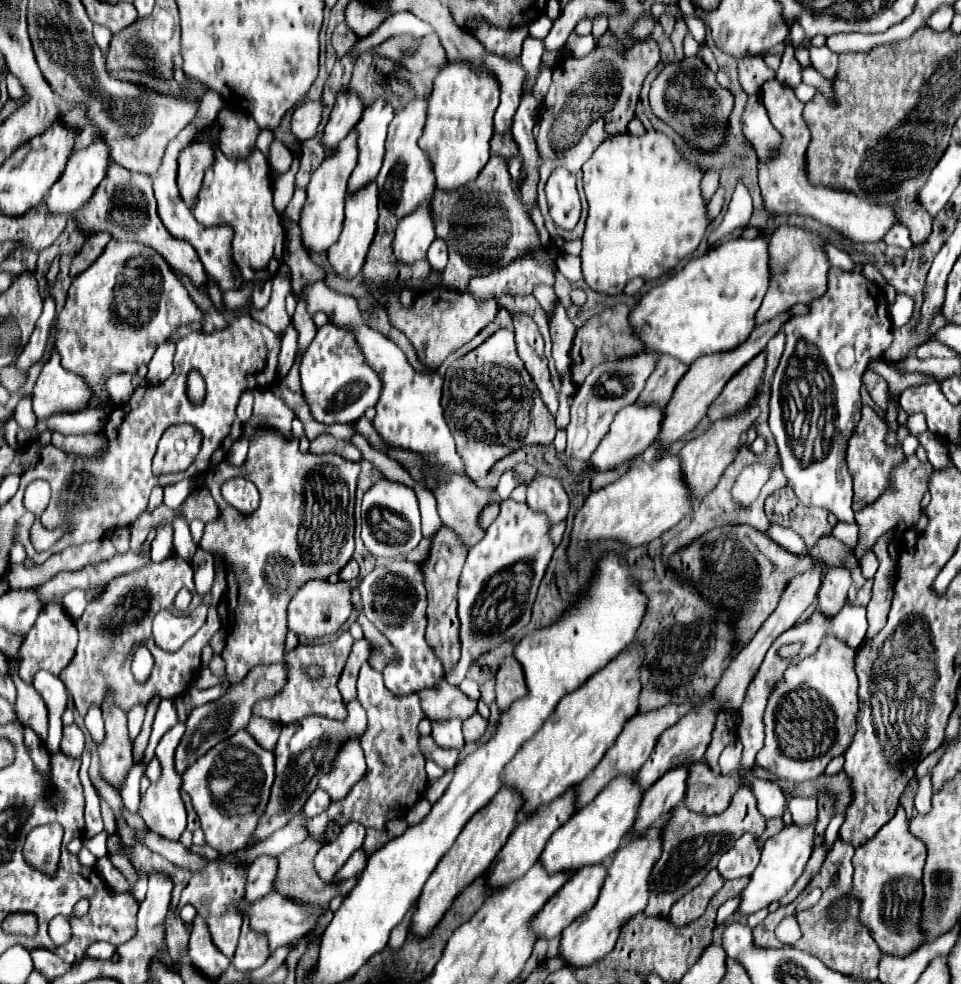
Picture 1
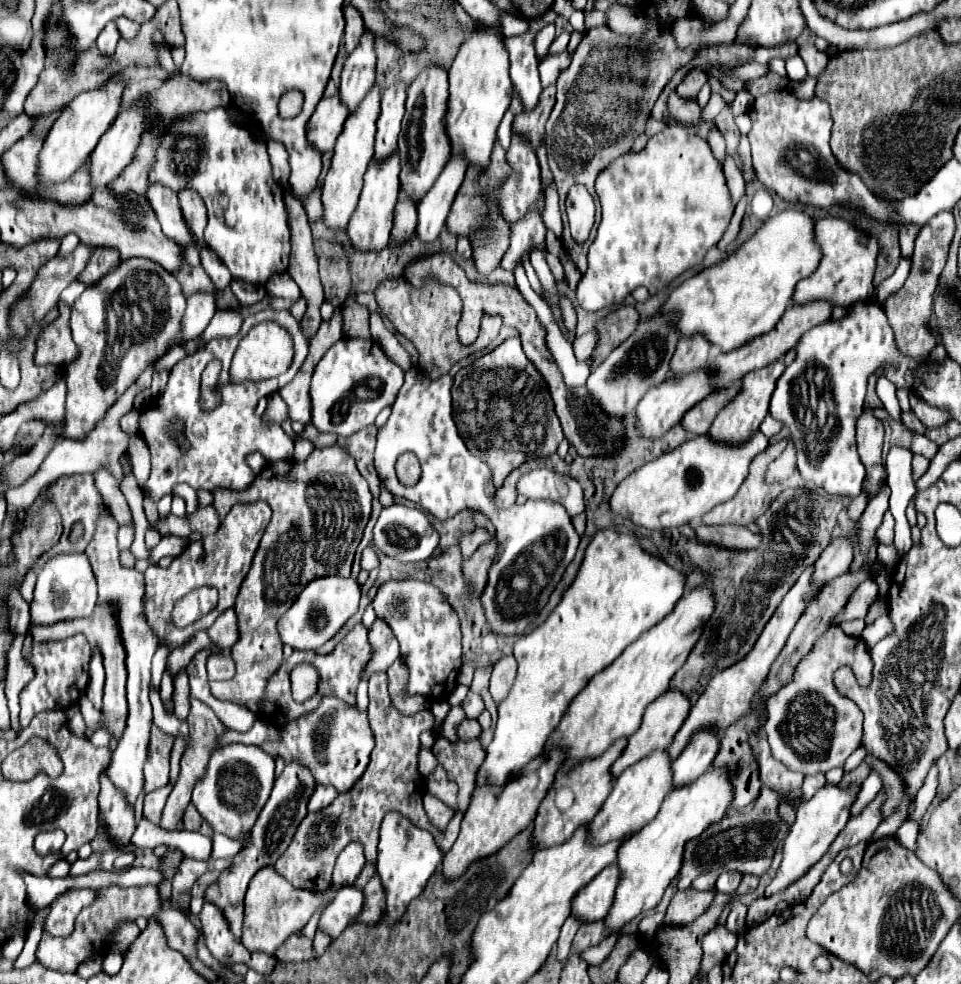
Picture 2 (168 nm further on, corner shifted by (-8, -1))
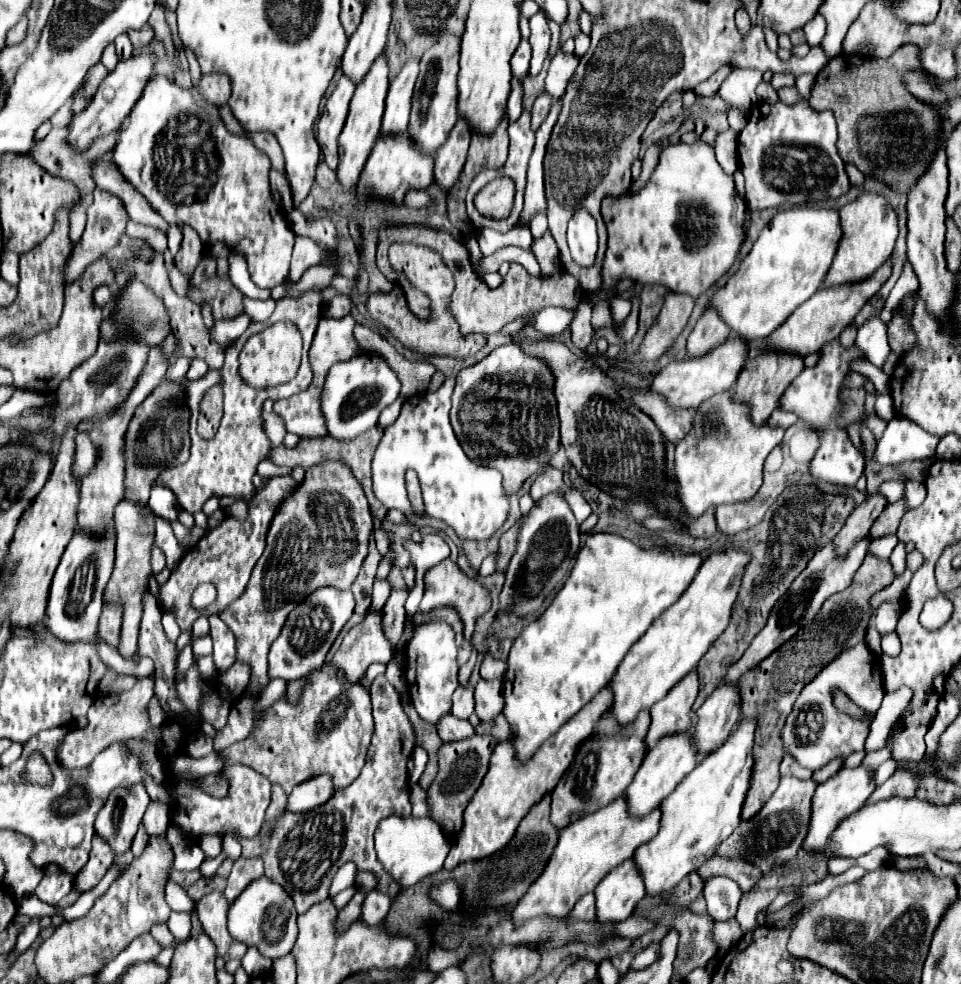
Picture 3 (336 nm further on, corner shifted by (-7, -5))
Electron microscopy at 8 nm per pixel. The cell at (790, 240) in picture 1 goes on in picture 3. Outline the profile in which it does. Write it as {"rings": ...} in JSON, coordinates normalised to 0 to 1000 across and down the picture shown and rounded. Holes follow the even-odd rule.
{"rings":[[[901,195],[893,199],[889,205],[880,207],[874,213],[874,226],[878,228],[876,230],[878,242],[874,246],[862,283],[857,285],[857,291],[874,291],[874,289],[889,289],[901,285],[922,266],[934,242],[934,220],[926,209],[926,205],[916,197]]]}

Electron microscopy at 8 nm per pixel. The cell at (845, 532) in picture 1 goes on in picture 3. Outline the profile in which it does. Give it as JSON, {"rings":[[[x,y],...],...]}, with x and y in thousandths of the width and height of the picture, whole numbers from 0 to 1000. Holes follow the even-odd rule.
{"rings":[[[939,487],[921,489],[916,493],[915,499],[922,505],[924,510],[935,509],[941,503],[941,489]]]}

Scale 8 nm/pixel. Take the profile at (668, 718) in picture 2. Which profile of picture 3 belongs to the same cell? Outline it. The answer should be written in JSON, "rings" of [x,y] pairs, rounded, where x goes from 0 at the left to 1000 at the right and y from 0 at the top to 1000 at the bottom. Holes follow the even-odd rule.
{"rings":[[[720,681],[689,711],[685,711],[676,720],[678,736],[676,736],[674,750],[672,750],[674,760],[681,760],[681,756],[693,746],[712,744],[716,740],[720,740],[718,722],[726,707],[726,697],[728,697],[726,683]]]}

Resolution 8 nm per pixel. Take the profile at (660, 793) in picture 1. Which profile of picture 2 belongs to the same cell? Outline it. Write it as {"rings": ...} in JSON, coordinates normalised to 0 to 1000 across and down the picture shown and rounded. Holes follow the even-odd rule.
{"rings":[[[740,742],[725,744],[713,764],[700,774],[700,799],[713,799],[725,793],[740,780],[740,774],[748,762],[748,748]]]}

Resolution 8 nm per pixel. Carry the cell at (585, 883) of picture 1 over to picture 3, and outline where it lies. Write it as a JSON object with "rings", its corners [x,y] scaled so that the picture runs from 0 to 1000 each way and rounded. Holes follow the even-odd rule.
{"rings":[[[649,874],[645,882],[637,882],[620,902],[622,935],[647,937],[658,931],[662,919],[672,911],[670,892],[660,874]]]}

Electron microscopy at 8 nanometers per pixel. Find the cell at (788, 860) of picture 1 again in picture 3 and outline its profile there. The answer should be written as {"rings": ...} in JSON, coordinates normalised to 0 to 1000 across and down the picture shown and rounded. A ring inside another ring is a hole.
{"rings":[[[891,778],[891,780],[874,780],[868,789],[864,789],[860,795],[851,797],[849,807],[845,811],[845,833],[843,833],[843,843],[841,850],[837,854],[837,864],[845,864],[845,862],[853,862],[855,858],[860,858],[862,850],[866,848],[866,843],[872,839],[872,835],[880,829],[884,829],[887,825],[891,825],[895,819],[901,817],[903,809],[909,805],[912,795],[909,795],[909,787],[901,780],[901,778]]]}

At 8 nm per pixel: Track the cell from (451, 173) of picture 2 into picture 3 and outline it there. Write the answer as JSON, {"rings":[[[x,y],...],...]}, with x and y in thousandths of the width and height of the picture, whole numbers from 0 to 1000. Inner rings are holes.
{"rings":[[[477,120],[466,142],[452,157],[454,187],[462,195],[466,195],[475,187],[475,183],[479,181],[479,175],[485,165],[487,146],[489,146],[489,126],[487,126],[487,122]]]}

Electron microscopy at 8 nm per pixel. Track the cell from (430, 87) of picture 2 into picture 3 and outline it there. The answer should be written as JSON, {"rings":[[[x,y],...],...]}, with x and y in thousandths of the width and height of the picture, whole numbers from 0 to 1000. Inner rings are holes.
{"rings":[[[460,35],[450,49],[445,49],[437,61],[437,77],[431,89],[431,104],[427,116],[425,134],[437,146],[439,154],[452,157],[466,140],[466,134],[475,126],[475,77],[477,77],[477,59],[479,59],[479,37]]]}

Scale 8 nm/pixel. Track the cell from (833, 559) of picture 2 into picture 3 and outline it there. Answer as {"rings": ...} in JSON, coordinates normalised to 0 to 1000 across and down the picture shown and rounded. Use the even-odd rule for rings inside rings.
{"rings":[[[909,500],[903,502],[899,512],[891,514],[891,518],[882,524],[876,541],[872,541],[872,545],[868,547],[874,561],[880,561],[887,553],[891,553],[895,547],[899,547],[905,541],[909,528],[920,520],[922,512],[924,508],[916,500]]]}

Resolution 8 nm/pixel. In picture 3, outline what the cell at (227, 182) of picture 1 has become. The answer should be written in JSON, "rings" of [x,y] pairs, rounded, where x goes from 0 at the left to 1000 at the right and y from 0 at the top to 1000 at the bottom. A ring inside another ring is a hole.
{"rings":[[[160,77],[139,108],[133,126],[129,126],[123,136],[119,165],[127,179],[158,207],[158,211],[162,211],[162,215],[166,215],[166,220],[171,220],[175,228],[200,230],[214,250],[235,246],[243,256],[252,256],[262,287],[268,293],[285,293],[300,285],[306,236],[302,234],[296,215],[293,222],[283,222],[283,215],[289,215],[291,211],[285,207],[281,195],[281,163],[264,148],[260,138],[241,136],[233,128],[227,110],[216,106],[202,91],[187,89],[175,77]]]}

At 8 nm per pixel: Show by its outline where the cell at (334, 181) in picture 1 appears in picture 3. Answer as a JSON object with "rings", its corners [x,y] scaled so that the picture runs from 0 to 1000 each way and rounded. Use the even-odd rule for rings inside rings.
{"rings":[[[398,53],[389,61],[389,65],[383,71],[383,75],[379,77],[379,81],[370,87],[370,93],[368,93],[366,106],[364,106],[364,114],[362,114],[362,122],[360,122],[360,128],[358,128],[356,136],[354,136],[354,167],[352,167],[352,175],[350,177],[352,177],[354,187],[360,193],[366,193],[373,187],[375,177],[379,173],[379,167],[383,163],[383,157],[385,157],[389,144],[393,142],[402,93],[404,93],[404,59]]]}

